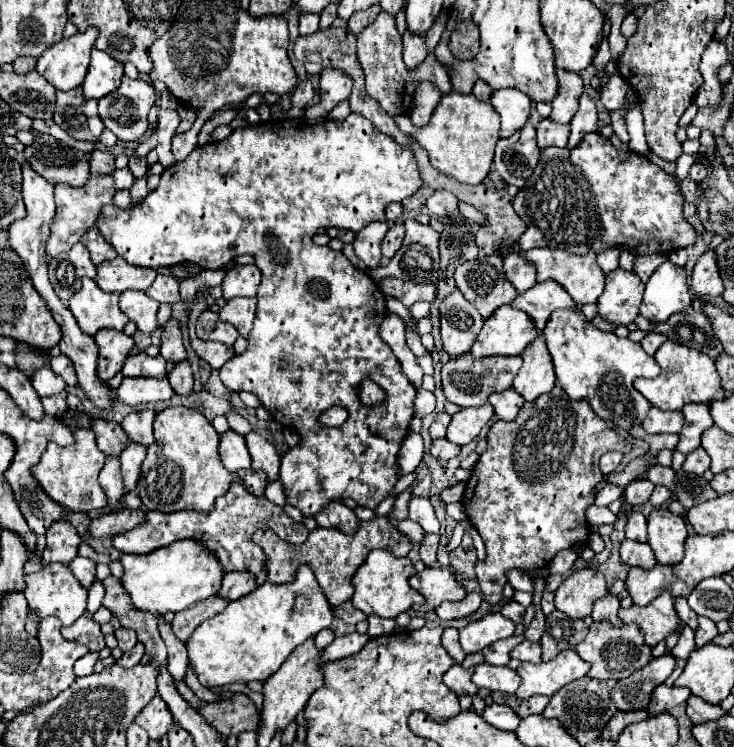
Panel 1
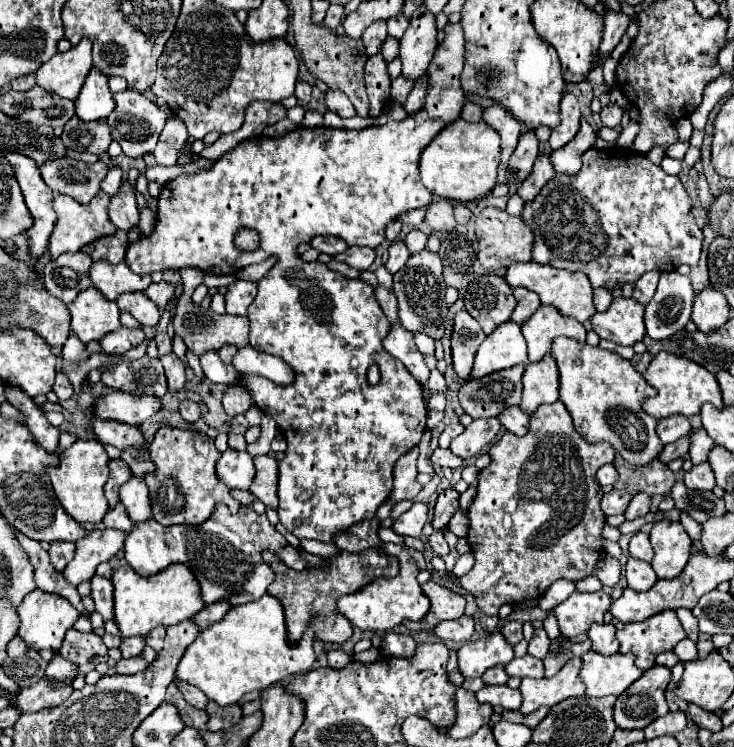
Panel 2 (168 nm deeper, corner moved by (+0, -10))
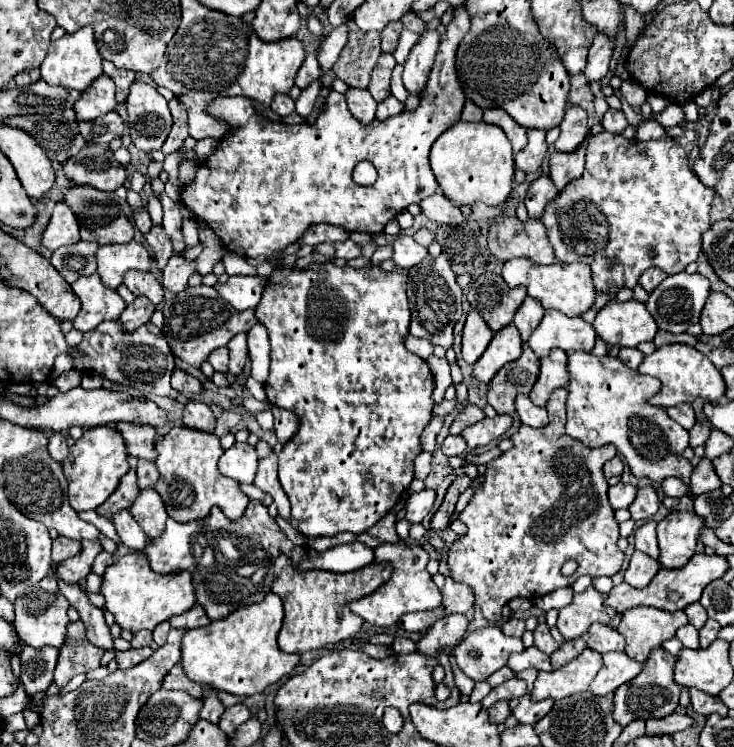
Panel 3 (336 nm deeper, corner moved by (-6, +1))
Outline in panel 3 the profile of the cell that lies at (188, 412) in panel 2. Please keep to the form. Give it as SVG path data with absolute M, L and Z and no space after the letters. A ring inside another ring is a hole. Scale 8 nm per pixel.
M188 400L186 402L186 414L184 414L184 426L196 428L196 430L204 430L204 432L212 432L216 424L216 418L212 414L212 410L208 408L208 404L200 402L200 400Z

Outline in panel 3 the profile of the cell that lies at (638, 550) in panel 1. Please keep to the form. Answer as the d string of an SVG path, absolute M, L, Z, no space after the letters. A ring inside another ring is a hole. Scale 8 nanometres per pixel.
M634 552L630 558L630 566L626 570L626 582L634 588L644 588L650 584L650 580L656 576L656 572L660 570L660 562L650 558L648 554L642 552Z

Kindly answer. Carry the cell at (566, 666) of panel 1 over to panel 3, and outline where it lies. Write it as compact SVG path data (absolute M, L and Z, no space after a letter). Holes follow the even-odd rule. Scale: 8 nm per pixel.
M586 648L578 658L570 660L566 666L560 670L552 672L538 672L538 678L534 682L530 698L534 702L552 698L560 700L576 692L588 690L590 682L602 668L602 656L590 648Z

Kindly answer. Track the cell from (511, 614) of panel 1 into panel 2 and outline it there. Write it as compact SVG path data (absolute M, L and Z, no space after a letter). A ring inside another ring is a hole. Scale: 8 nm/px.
M508 621L508 623L500 629L500 633L504 635L506 643L516 645L518 641L522 641L522 623L518 623L518 621Z

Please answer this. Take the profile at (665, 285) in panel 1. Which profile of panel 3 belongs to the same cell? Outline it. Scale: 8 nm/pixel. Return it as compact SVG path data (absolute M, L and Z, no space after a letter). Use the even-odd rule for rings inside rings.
M678 272L678 274L672 274L668 276L664 282L660 282L654 292L650 294L648 302L646 302L646 308L650 310L652 318L656 320L658 328L660 330L668 330L668 332L686 332L690 324L698 322L700 318L700 310L708 298L708 292L710 292L710 286L708 286L708 280L706 276L702 274L688 274L688 272Z

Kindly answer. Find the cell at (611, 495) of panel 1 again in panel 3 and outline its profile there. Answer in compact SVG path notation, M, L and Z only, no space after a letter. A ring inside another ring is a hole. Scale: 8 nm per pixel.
M620 482L620 484L608 488L608 496L610 496L610 504L612 504L614 510L628 508L636 498L636 488L632 484Z

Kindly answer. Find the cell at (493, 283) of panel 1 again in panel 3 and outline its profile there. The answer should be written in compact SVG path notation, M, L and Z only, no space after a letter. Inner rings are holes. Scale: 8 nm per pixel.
M484 272L480 274L468 288L468 302L474 310L480 312L480 316L486 320L486 324L498 332L500 328L504 328L506 324L512 322L514 318L514 312L520 308L522 300L526 298L526 288L510 288L504 278L500 274L494 274L494 272Z

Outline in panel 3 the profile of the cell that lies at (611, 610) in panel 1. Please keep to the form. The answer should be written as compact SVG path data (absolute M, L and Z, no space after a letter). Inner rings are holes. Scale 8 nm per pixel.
M596 622L588 630L588 646L596 652L624 652L624 640L622 634L616 632L616 628L610 628L608 624Z

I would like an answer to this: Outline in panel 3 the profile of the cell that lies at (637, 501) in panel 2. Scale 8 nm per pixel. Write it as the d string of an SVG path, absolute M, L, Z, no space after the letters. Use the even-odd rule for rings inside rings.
M644 486L638 490L636 494L636 500L630 504L630 512L632 512L632 518L638 522L638 520L648 520L652 514L656 514L658 510L658 496L656 496L656 490L652 486Z

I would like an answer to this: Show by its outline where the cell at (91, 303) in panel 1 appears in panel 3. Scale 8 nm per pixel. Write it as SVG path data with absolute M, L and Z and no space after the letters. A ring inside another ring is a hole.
M98 274L78 278L72 284L72 290L82 302L82 310L74 318L74 328L80 332L90 332L104 320L118 320L126 308L120 294L112 288L106 288Z

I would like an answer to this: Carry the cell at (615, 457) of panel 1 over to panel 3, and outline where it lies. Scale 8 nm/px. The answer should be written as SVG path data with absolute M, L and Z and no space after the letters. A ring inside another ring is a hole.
M616 456L616 458L612 458L612 460L608 460L606 464L604 464L604 476L606 478L612 478L612 476L620 476L622 474L622 470L624 470L624 464L622 464L622 460Z

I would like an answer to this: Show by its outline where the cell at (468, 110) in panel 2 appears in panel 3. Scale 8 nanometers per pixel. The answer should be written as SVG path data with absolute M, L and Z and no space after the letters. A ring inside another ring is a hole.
M466 100L464 110L462 110L462 120L466 120L466 122L480 122L482 120L482 108L478 108L474 102Z

